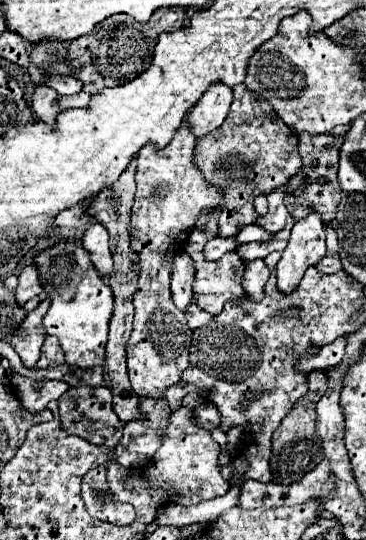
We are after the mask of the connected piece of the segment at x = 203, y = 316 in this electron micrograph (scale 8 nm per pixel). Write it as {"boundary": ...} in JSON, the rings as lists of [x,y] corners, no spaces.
{"boundary":[[[191,303],[191,305],[187,307],[185,317],[187,317],[187,325],[189,325],[189,329],[197,329],[197,327],[201,327],[201,325],[207,325],[207,323],[213,319],[207,311],[201,311],[195,303]]]}

